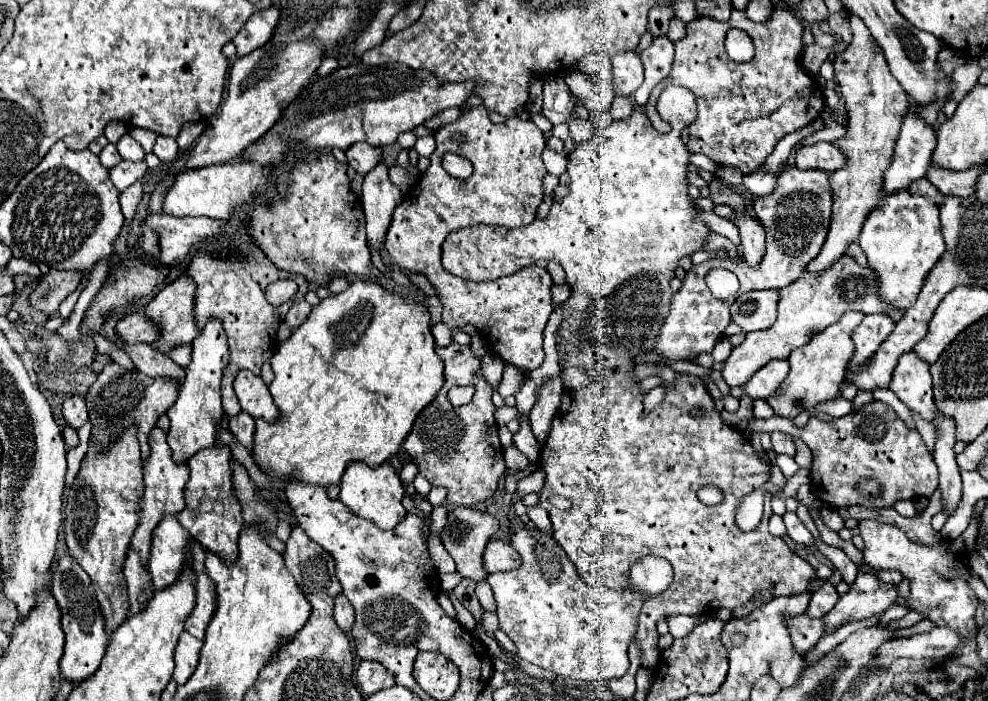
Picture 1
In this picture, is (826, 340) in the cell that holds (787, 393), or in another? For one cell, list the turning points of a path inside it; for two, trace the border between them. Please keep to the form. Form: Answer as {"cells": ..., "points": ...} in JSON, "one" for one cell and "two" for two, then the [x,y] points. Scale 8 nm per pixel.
{"cells":"one","points":[[814,370]]}

